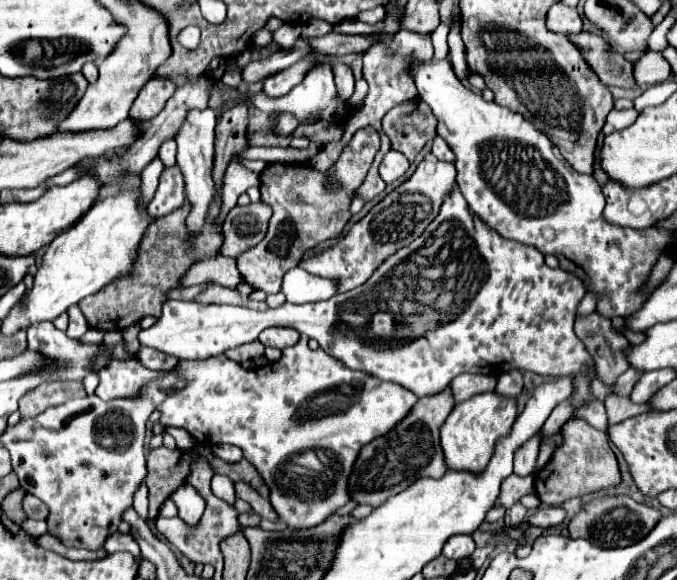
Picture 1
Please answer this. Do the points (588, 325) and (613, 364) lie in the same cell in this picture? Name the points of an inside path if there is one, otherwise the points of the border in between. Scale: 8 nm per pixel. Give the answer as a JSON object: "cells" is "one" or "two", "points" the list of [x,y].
{"cells":"one","points":[[603,344]]}

